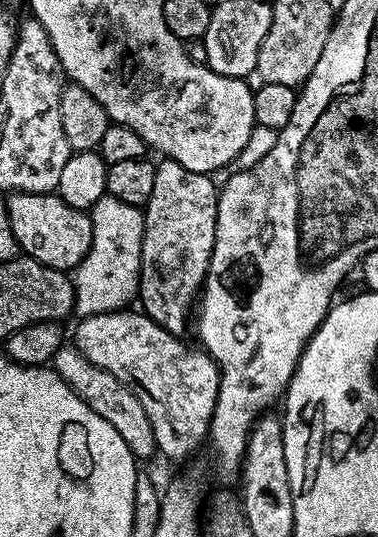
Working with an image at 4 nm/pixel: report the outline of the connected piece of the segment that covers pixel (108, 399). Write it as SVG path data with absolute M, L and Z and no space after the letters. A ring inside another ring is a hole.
M73 345L60 347L51 366L86 405L95 409L95 413L99 413L99 417L103 417L103 421L107 421L111 429L115 429L115 433L119 433L119 437L127 441L127 449L131 449L134 459L144 461L158 454L155 433L152 432L151 422L146 410L143 409L143 402L139 401L132 389L123 381L111 377L107 369L99 369L99 365L87 361L87 357L83 357L83 353L79 353Z

